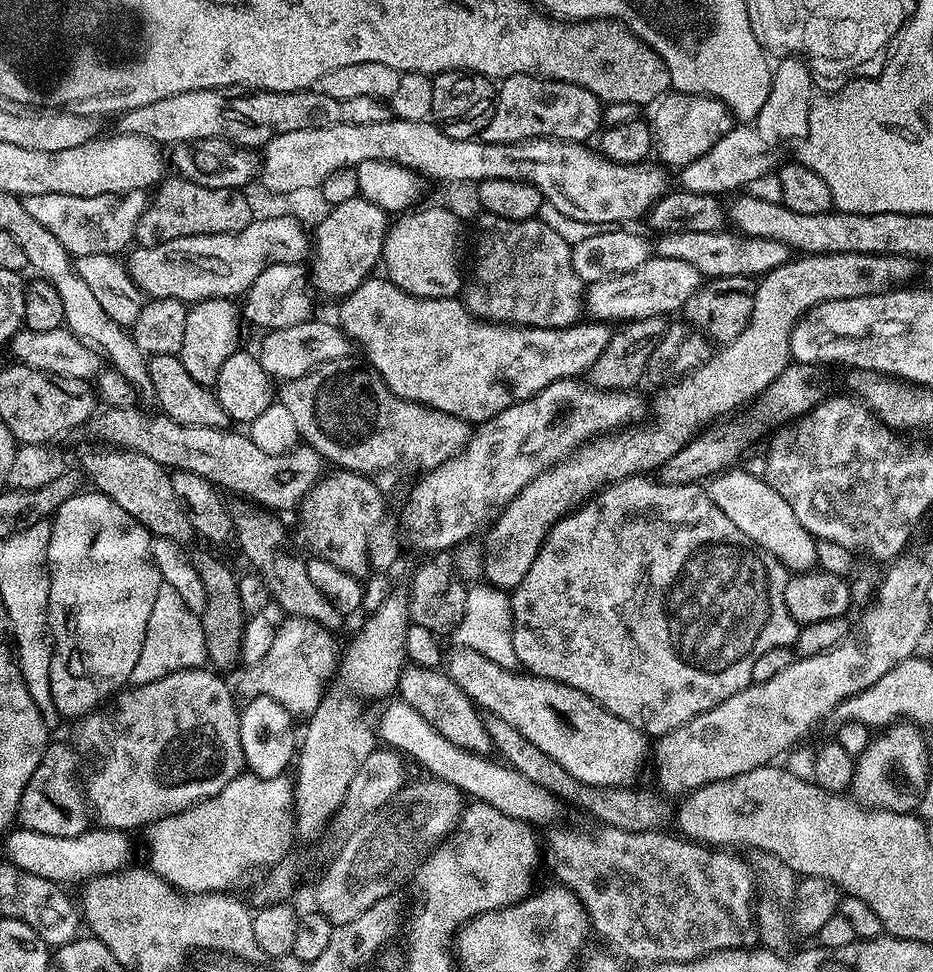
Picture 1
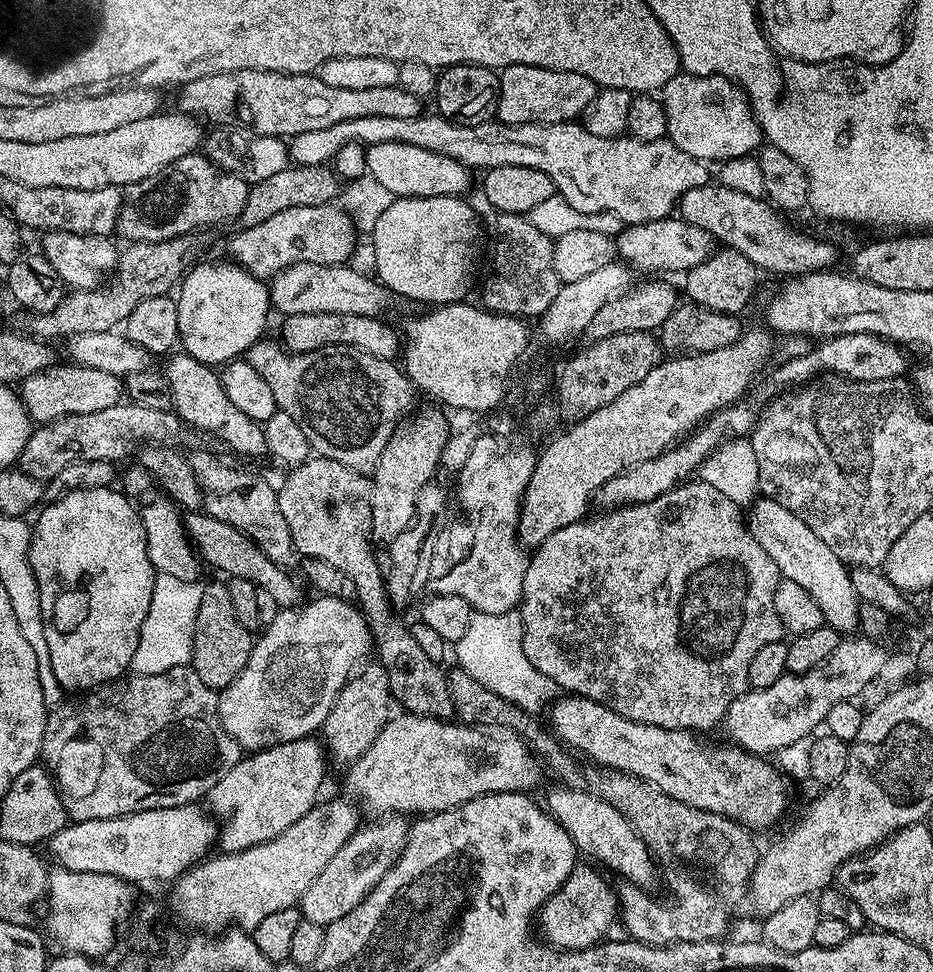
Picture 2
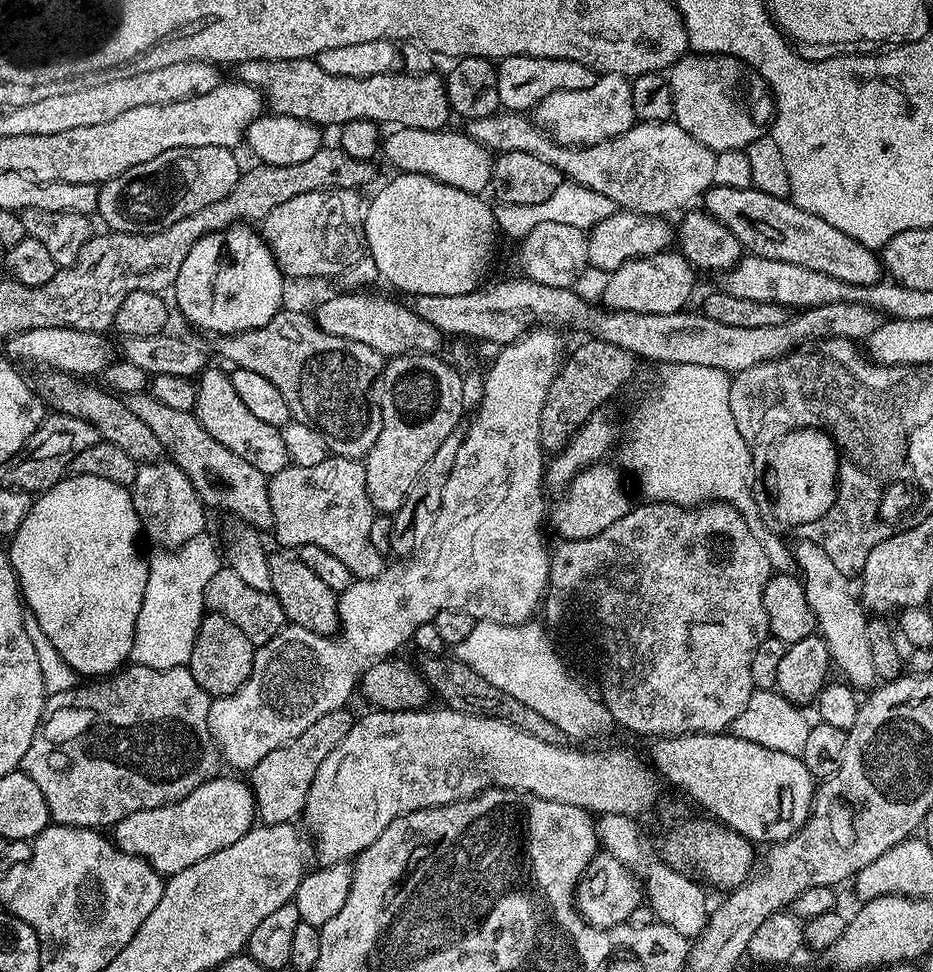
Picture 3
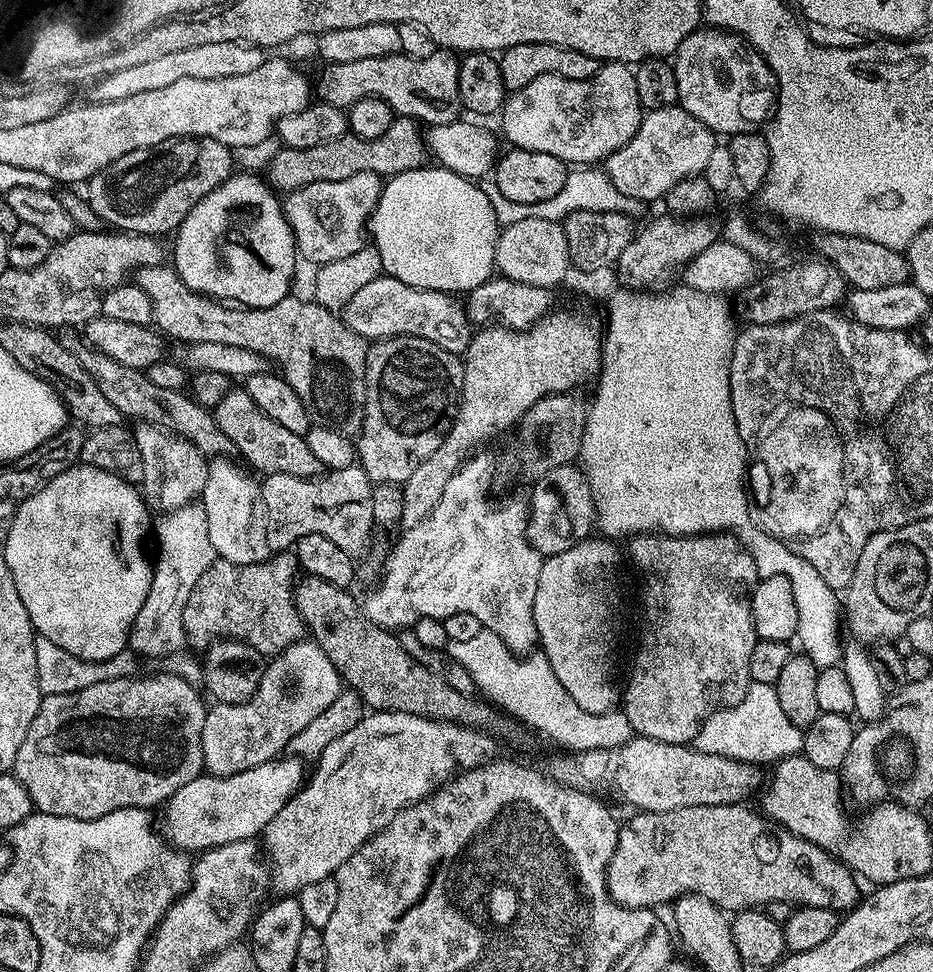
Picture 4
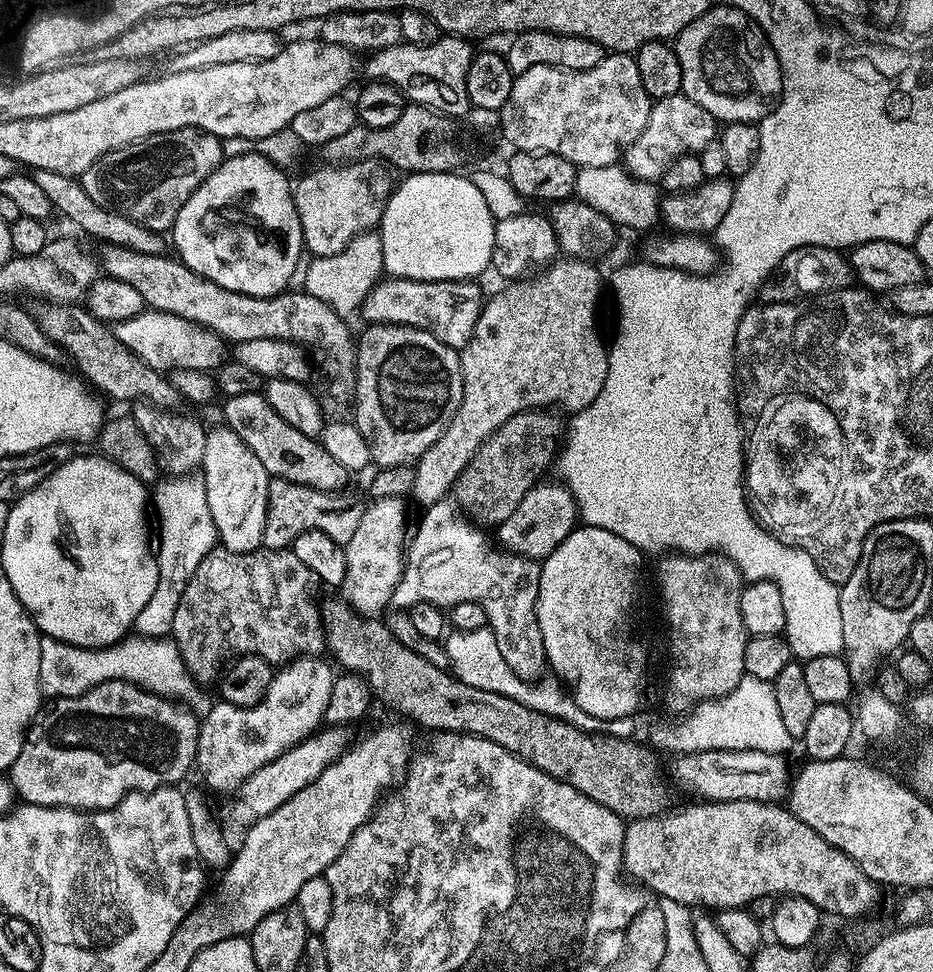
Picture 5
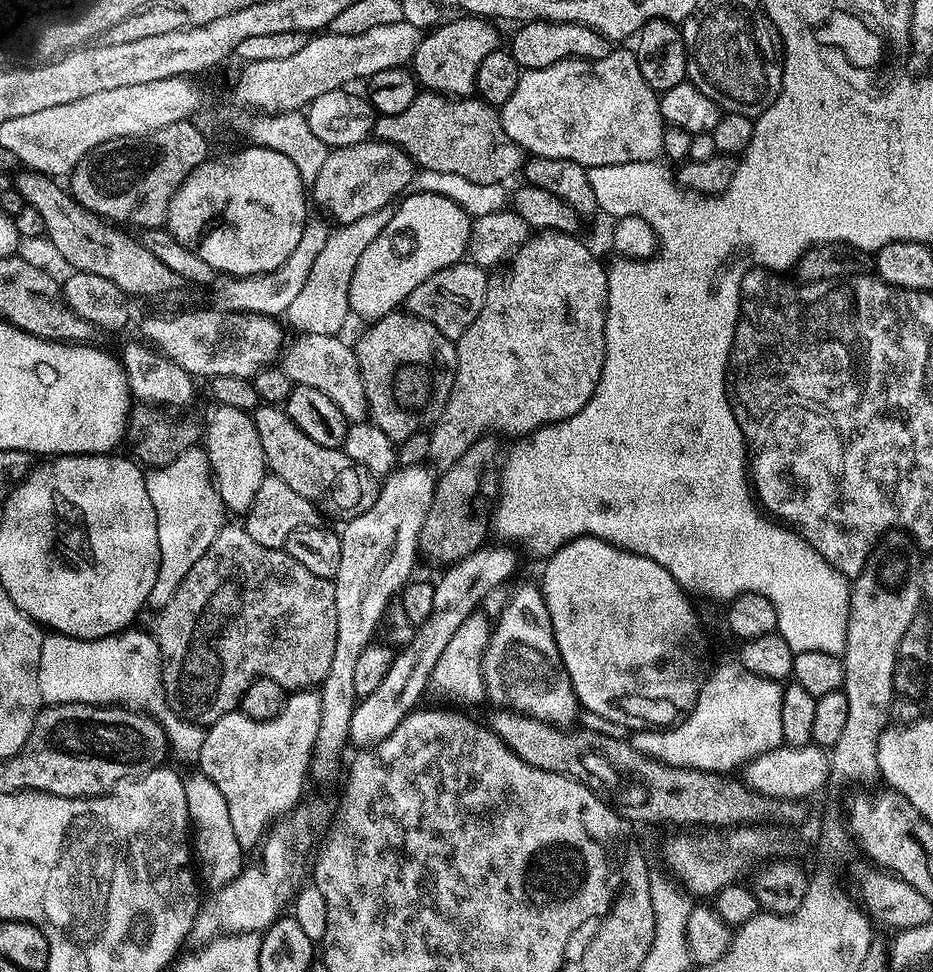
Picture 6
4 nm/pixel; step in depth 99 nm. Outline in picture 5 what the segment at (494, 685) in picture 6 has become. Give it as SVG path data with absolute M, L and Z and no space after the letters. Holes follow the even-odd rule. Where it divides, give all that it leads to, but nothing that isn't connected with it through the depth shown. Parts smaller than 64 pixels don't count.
M442 499L427 505L428 513L421 518L416 537L411 537L407 545L404 573L392 595L392 604L411 606L428 600L431 604L451 606L477 600L486 610L488 627L498 638L498 650L508 659L510 670L525 682L536 682L546 672L542 630L538 630L536 617L540 564L520 556L498 556L488 546L485 533L469 528L456 516L455 507L448 508L448 503Z

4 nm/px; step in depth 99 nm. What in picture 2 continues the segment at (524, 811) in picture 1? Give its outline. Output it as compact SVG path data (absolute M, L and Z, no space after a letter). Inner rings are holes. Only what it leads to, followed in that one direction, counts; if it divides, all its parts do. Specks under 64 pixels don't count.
M552 786L548 792L548 804L546 810L570 834L570 838L576 844L577 853L589 856L590 859L600 859L605 864L603 867L609 873L617 872L627 883L637 884L639 888L651 889L656 880L656 864L648 845L644 843L641 836L636 834L634 826L610 806L602 798L598 798L593 792L584 788L565 788L563 786Z

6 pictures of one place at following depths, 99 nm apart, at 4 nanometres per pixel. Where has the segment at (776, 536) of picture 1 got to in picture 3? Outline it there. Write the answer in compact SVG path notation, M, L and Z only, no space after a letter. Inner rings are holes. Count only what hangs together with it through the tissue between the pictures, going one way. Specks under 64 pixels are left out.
M801 540L795 546L794 564L797 569L800 567L798 575L804 581L806 602L810 602L810 610L816 615L816 627L819 635L828 643L833 665L837 669L840 667L839 675L853 688L871 689L877 683L877 678L866 635L870 616L861 597L854 591L853 585L852 588L848 585L846 573L838 570L838 566L826 558L826 550L809 540Z

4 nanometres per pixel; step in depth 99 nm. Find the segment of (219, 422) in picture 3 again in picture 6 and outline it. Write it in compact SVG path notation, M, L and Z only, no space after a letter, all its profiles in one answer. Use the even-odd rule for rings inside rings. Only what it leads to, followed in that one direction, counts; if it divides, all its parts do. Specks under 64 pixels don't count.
M261 403L251 413L254 426L258 430L258 438L262 442L264 463L271 475L282 478L294 494L302 494L311 504L328 512L332 516L351 518L370 510L376 501L378 491L377 477L371 476L358 462L354 462L340 448L318 446L290 422L283 407Z

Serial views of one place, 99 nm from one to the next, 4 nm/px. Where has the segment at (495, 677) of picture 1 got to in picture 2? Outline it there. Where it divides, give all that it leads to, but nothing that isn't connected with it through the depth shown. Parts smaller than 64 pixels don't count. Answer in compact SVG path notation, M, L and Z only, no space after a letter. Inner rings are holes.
M568 694L563 698L557 699L551 705L551 731L556 733L556 739L565 748L579 754L585 761L591 762L593 765L605 770L625 772L631 776L642 778L646 782L658 786L658 790L662 790L662 794L670 794L670 798L678 798L678 802L686 802L686 806L694 806L698 810L729 816L730 819L738 821L749 830L768 828L771 824L778 823L780 815L788 808L789 777L775 763L773 763L774 765L767 764L764 761L767 759L763 755L745 752L743 748L735 746L715 748L712 744L703 744L696 737L699 735L682 728L670 730L662 726L646 726L642 722L622 718L622 714L618 714L598 702L588 700L585 696Z

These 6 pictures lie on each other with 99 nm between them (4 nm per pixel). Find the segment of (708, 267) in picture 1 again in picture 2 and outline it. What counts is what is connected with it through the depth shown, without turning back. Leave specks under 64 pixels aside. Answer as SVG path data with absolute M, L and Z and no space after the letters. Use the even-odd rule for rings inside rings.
M679 218L651 220L645 224L630 224L621 227L619 230L621 231L620 237L617 235L614 240L615 255L637 273L664 274L660 272L677 272L677 274L683 274L694 266L698 266L714 251L713 238L710 234L706 234L706 230L701 230L698 226L690 226L690 222Z

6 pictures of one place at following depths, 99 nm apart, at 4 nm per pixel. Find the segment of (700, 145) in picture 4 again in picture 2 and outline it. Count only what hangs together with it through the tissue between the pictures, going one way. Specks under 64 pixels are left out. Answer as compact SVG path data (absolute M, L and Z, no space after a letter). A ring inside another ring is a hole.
M421 114L414 118L354 118L350 122L338 122L338 126L326 126L326 130L310 130L306 134L291 137L288 144L288 155L293 165L301 168L327 165L338 150L347 144L369 146L374 143L400 142L434 151L438 155L448 156L462 163L469 170L487 170L494 166L530 166L530 170L542 170L550 182L554 182L556 191L574 206L574 210L583 212L585 217L592 218L595 212L609 212L617 216L621 225L645 224L651 220L662 220L671 217L677 211L682 194L694 190L694 186L709 183L709 165L698 158L690 158L684 150L678 150L671 140L665 138L652 142L633 140L625 134L614 138L598 138L590 134L583 123L567 124L501 124L495 119L483 120L481 124L455 124L445 120L439 114Z

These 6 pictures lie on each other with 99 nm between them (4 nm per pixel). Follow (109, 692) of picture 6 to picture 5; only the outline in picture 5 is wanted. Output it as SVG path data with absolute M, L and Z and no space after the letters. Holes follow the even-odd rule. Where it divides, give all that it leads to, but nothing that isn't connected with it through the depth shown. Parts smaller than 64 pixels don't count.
M129 634L108 648L79 648L44 636L40 641L40 649L42 662L38 662L38 674L40 690L45 697L81 696L102 682L124 680L156 696L179 702L196 714L203 714L210 707L210 700L200 693L203 692L201 687L186 670L176 641L171 638Z

